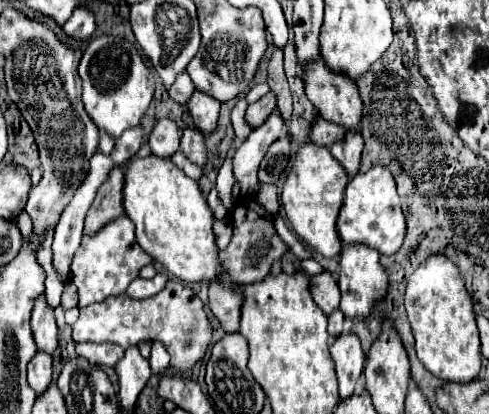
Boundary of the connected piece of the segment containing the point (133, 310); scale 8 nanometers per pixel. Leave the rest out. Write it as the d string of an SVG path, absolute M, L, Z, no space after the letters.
M168 281L166 289L156 297L142 301L128 299L126 293L120 297L108 297L108 301L88 305L80 309L80 317L72 327L72 337L76 343L82 341L108 341L118 343L122 349L138 345L140 341L162 341L172 355L170 365L178 371L190 369L206 351L212 339L212 327L204 309L204 303L194 293L194 289L180 281Z

